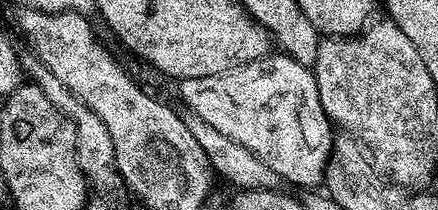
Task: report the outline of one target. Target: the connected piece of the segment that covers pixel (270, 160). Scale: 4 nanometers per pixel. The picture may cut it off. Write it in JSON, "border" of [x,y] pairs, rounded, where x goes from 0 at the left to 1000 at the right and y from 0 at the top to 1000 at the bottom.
{"border":[[[619,257],[511,352],[418,381],[411,419],[418,486],[450,567],[575,714],[637,862],[655,857],[689,895],[737,871],[744,781],[767,700],[767,629],[733,514],[724,395],[705,319],[658,262]]]}

